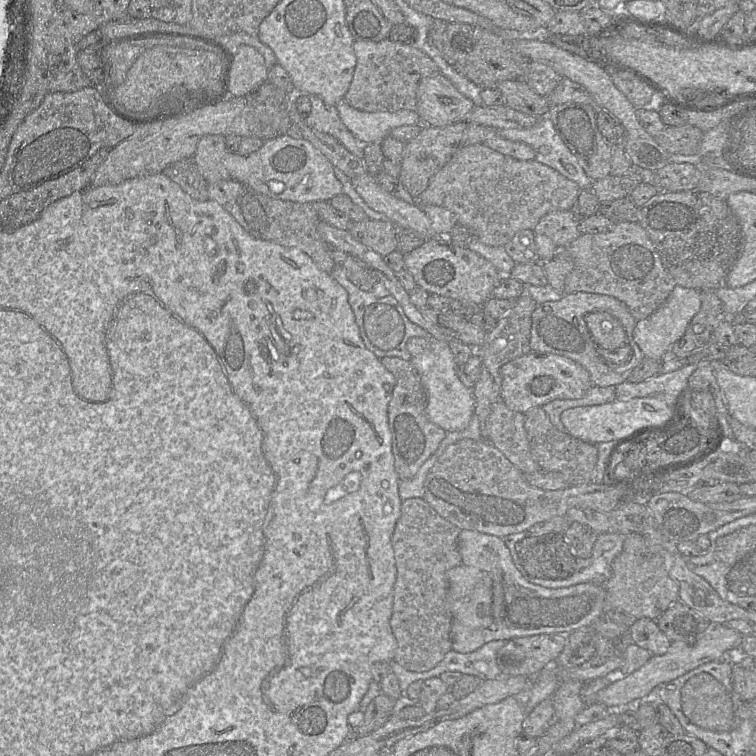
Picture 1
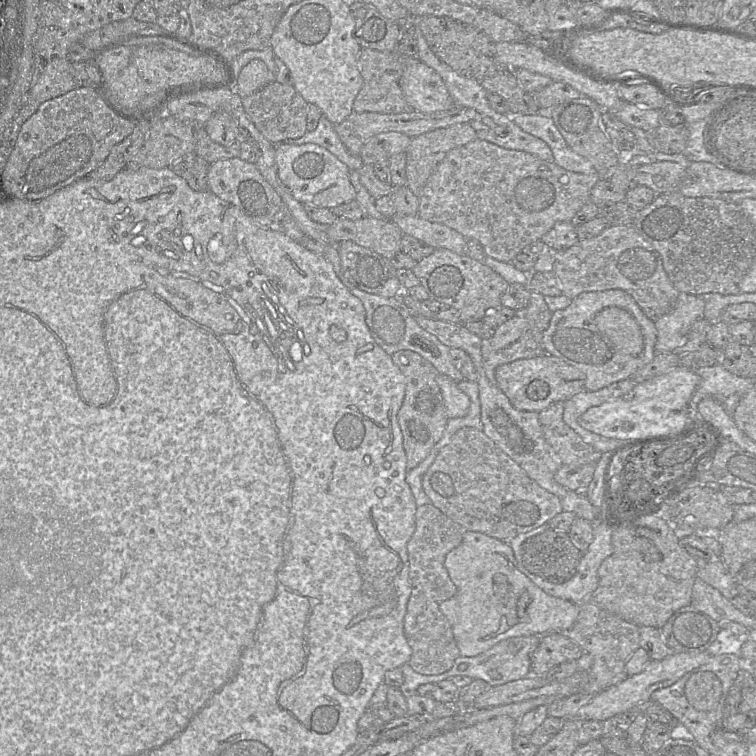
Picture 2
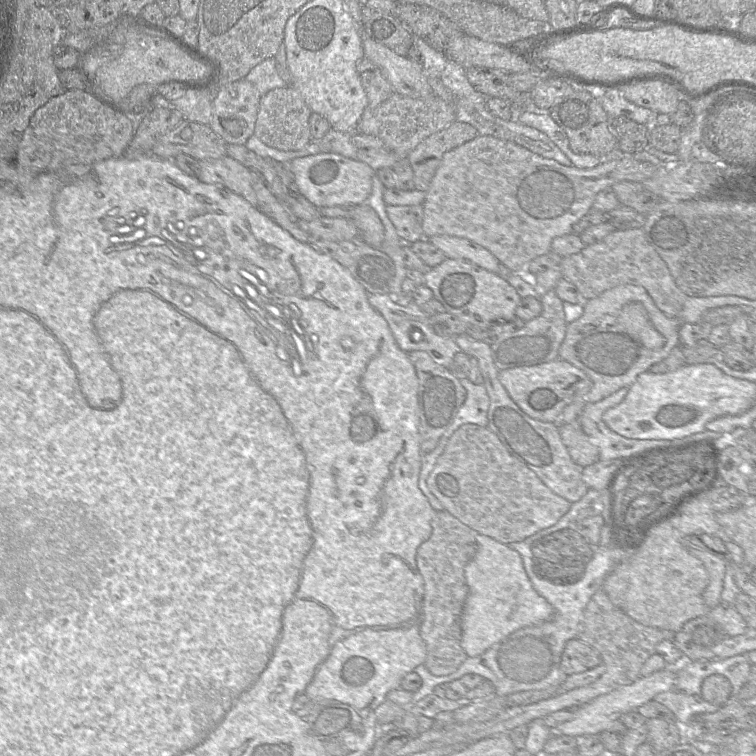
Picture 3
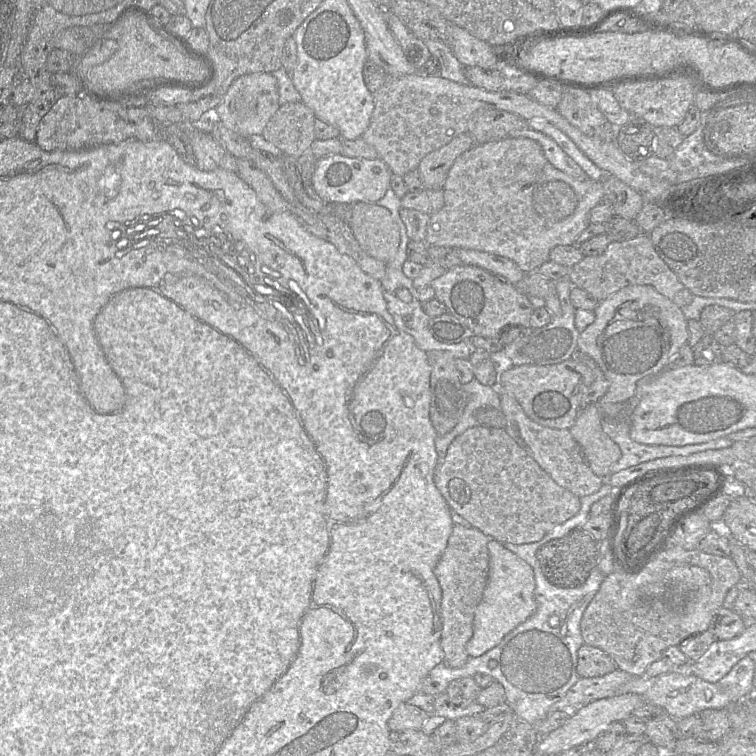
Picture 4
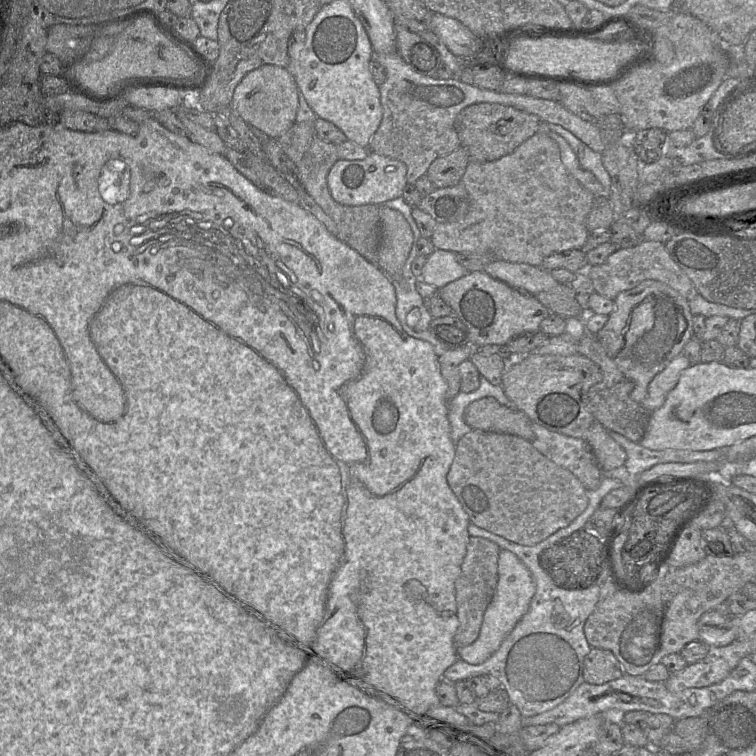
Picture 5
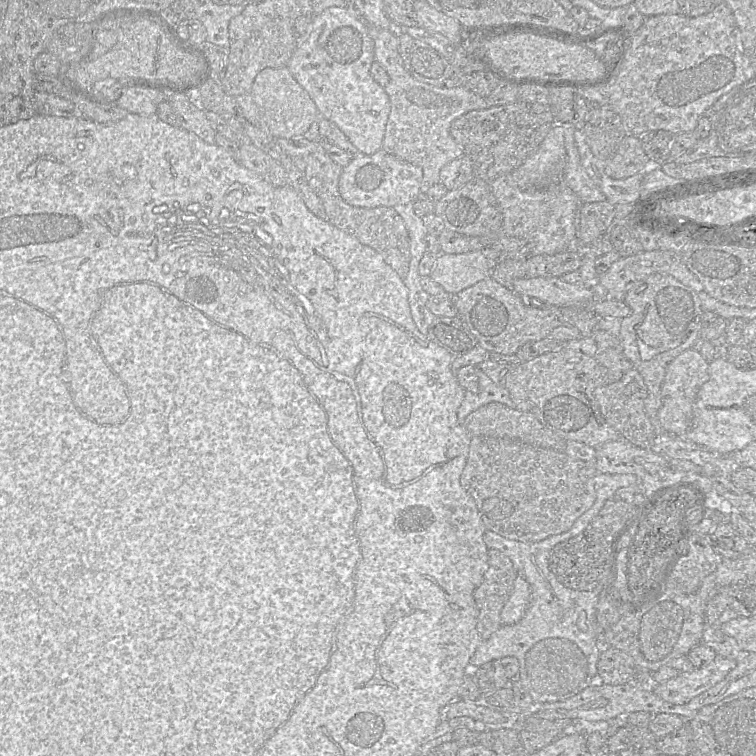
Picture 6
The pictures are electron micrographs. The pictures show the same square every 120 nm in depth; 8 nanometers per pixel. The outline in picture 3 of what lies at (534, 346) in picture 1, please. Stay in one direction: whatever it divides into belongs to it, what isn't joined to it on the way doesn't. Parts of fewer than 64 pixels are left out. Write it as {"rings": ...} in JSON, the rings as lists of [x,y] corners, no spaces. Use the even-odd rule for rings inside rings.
{"rings":[[[620,285],[585,300],[580,318],[567,324],[559,358],[584,371],[592,381],[587,402],[598,402],[622,387],[629,387],[639,374],[679,346],[681,322],[668,317],[641,286]]]}

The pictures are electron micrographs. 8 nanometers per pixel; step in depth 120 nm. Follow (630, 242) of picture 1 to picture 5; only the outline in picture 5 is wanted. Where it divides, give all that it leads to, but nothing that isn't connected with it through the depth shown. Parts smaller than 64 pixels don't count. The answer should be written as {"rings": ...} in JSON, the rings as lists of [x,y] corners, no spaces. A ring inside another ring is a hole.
{"rings":[[[644,239],[634,247],[618,248],[602,264],[588,266],[587,274],[595,292],[614,300],[620,292],[632,289],[644,280],[657,280],[691,301],[698,292],[690,278],[672,260],[664,244]]]}

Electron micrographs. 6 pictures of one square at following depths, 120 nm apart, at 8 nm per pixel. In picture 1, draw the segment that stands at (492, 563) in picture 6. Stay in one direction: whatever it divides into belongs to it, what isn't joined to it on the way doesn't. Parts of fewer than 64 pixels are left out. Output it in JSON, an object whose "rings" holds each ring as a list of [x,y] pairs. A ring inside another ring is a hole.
{"rings":[[[423,498],[403,500],[401,514],[392,535],[396,581],[390,625],[396,639],[392,661],[408,671],[431,670],[452,650],[447,571],[461,563],[458,551],[460,531]]]}

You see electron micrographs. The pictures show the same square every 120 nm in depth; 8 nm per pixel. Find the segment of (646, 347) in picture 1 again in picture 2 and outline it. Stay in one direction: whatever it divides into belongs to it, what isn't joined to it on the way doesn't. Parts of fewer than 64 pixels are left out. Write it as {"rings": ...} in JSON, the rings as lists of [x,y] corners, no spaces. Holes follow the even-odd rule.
{"rings":[[[680,292],[674,307],[655,321],[655,352],[674,352],[680,348],[691,326],[704,318],[704,308],[702,297]]]}

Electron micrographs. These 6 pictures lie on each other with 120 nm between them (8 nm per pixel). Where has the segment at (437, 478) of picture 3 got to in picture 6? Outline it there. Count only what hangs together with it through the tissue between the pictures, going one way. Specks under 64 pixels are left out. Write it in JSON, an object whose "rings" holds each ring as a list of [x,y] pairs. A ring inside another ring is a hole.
{"rings":[[[474,436],[460,482],[473,498],[486,530],[524,543],[539,542],[547,537],[569,530],[575,521],[596,499],[594,463],[573,459],[563,451],[532,446],[516,440],[499,437]]]}

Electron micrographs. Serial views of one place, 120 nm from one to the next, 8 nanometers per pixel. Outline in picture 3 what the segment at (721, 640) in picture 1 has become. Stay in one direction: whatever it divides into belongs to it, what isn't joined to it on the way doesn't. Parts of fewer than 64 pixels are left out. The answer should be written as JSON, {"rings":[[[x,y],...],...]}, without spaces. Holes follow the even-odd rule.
{"rings":[[[669,667],[654,672],[648,676],[640,676],[632,684],[617,688],[607,694],[603,694],[583,705],[576,716],[552,729],[552,734],[561,734],[574,738],[588,735],[600,735],[612,722],[620,720],[621,716],[636,711],[640,706],[653,700],[653,697],[661,692],[672,689],[676,680],[676,672]]]}

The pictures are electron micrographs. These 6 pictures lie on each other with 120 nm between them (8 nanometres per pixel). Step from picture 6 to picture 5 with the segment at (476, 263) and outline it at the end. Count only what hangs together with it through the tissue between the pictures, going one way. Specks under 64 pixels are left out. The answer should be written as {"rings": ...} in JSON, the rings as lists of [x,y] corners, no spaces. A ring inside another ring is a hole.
{"rings":[[[436,249],[431,255],[427,256],[419,280],[442,288],[467,273],[468,271],[458,262],[457,253]]]}

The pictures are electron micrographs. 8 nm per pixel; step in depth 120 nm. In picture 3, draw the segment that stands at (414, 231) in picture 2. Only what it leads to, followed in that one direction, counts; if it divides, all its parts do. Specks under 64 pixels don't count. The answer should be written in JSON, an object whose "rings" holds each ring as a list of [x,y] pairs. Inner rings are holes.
{"rings":[[[437,235],[424,239],[443,251],[448,258],[468,260],[504,277],[511,273],[489,250],[469,239],[448,235]]]}

